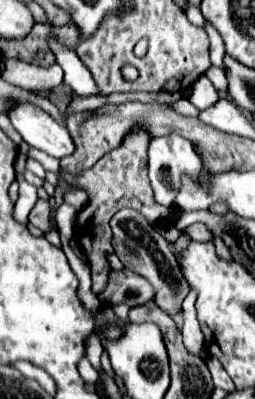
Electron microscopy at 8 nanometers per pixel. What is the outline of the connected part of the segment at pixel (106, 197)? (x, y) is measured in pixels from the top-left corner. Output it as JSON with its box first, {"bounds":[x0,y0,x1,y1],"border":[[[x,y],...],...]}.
{"bounds":[61,129,175,293],"border":[[[135,129],[125,137],[125,141],[121,143],[119,149],[103,155],[99,159],[99,163],[95,167],[87,169],[85,173],[71,177],[71,175],[61,171],[63,179],[69,185],[77,185],[77,187],[85,189],[89,195],[89,203],[77,215],[77,241],[91,261],[91,277],[93,277],[93,291],[95,293],[101,293],[105,289],[105,283],[107,283],[109,265],[105,261],[105,255],[113,253],[109,221],[119,209],[131,207],[131,209],[147,215],[147,219],[151,223],[167,223],[167,221],[171,221],[171,217],[175,219],[173,207],[163,207],[163,205],[153,201],[153,189],[151,189],[149,177],[147,177],[147,145],[149,145],[149,139],[151,137],[143,129]]]}

